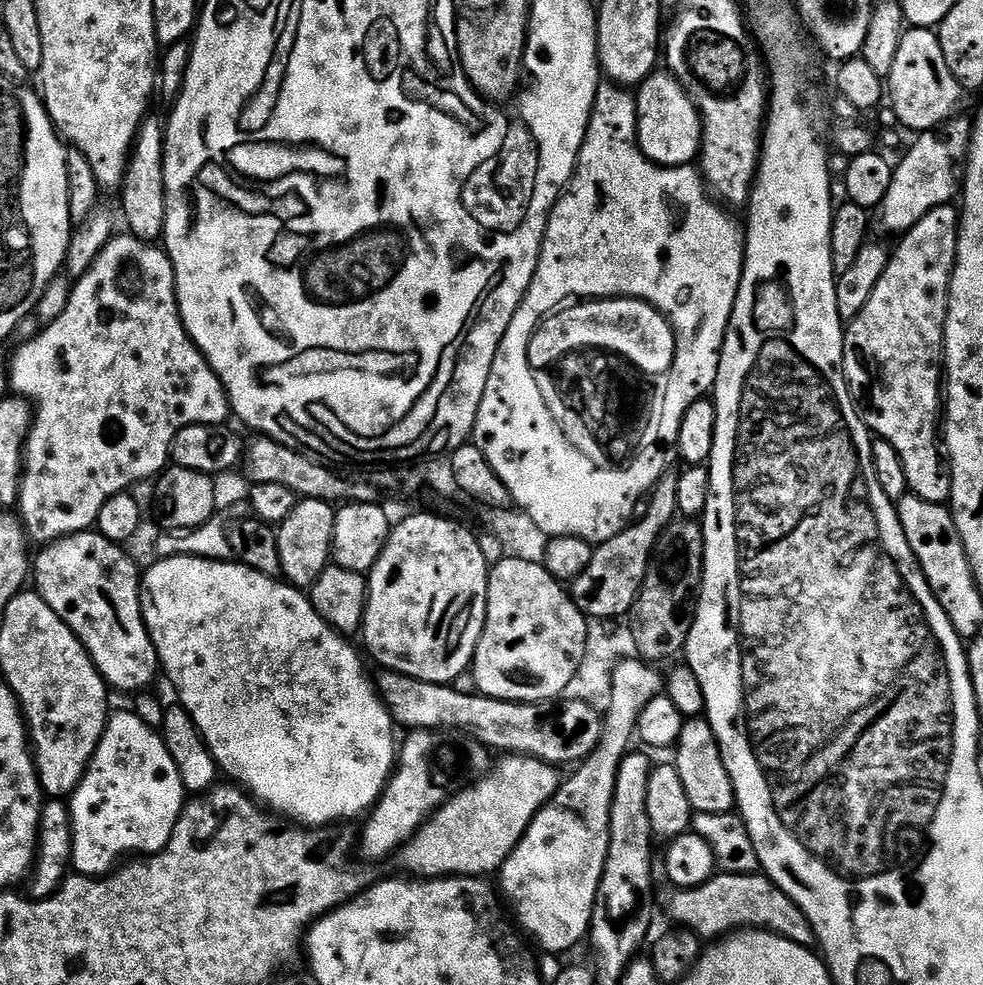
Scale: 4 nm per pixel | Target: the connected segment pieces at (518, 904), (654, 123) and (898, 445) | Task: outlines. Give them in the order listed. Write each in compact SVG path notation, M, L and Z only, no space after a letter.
M584 772L574 773L569 780L567 777L567 779L561 783L556 795L553 796L552 799L541 808L540 813L533 818L532 824L529 826L527 832L525 832L524 837L518 842L516 849L509 854L506 858L506 862L500 867L498 873L500 884L498 883L498 888L502 893L503 899L505 896L505 898L512 903L512 908L516 911L517 918L520 919L521 925L519 924L519 927L523 929L525 933L528 931L548 952L568 952L583 936L585 939L585 937L589 935L592 927L592 911L596 908L596 895L600 889L600 879L604 873L604 863L608 857L608 827L610 826L610 810L612 809L612 795L614 793L616 793L615 775L609 774L609 776L605 778L604 784L599 784L596 780L588 780L588 776Z
M661 70L653 71L652 75L649 76L648 79L645 80L643 84L639 85L639 88L638 88L638 136L639 136L639 139L640 139L641 141L644 141L644 140L656 140L656 139L659 138L659 136L664 136L664 135L666 135L667 132L676 132L676 144L667 144L667 142L664 141L664 140L656 140L656 141L653 142L653 144L648 144L648 145L647 145L647 144L645 143L645 144L643 145L642 151L643 151L644 155L648 157L649 160L651 160L651 161L653 161L653 162L655 162L655 163L657 163L657 164L663 164L663 165L665 165L665 166L676 166L676 165L688 166L688 165L691 165L691 164L693 163L692 159L694 159L695 156L696 156L696 159L697 159L697 157L699 157L699 156L701 155L701 152L702 152L702 117L701 117L701 115L700 115L700 109L699 109L699 107L698 107L697 101L696 101L695 99L691 100L691 98L688 97L688 92L687 92L687 90L684 89L683 86L680 85L679 82L676 81L674 77L672 77L672 76L667 76L666 73L660 72L660 71L661 71Z
M951 203L940 204L934 210L930 210L922 219L917 220L907 232L899 237L900 245L891 249L888 257L888 265L882 274L882 278L878 278L878 286L874 286L874 294L870 294L870 298L866 302L866 306L858 314L856 320L851 321L847 325L844 334L844 362L842 371L845 380L848 381L849 392L859 393L860 384L864 384L860 388L860 392L864 397L859 397L858 408L862 413L862 419L869 429L879 439L890 442L894 446L894 450L899 454L900 461L904 463L905 469L909 477L916 478L921 472L926 479L932 480L940 472L940 456L942 460L942 452L936 449L936 440L938 444L938 425L942 420L942 361L944 358L944 323L946 322L946 314L948 313L948 283L952 277L952 268L956 265L956 233L960 227L960 217L957 209Z

